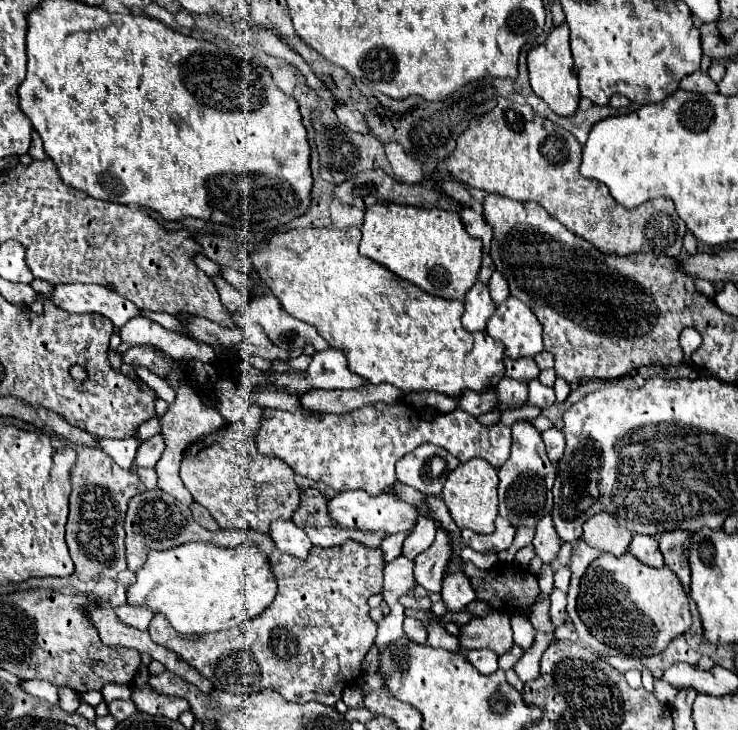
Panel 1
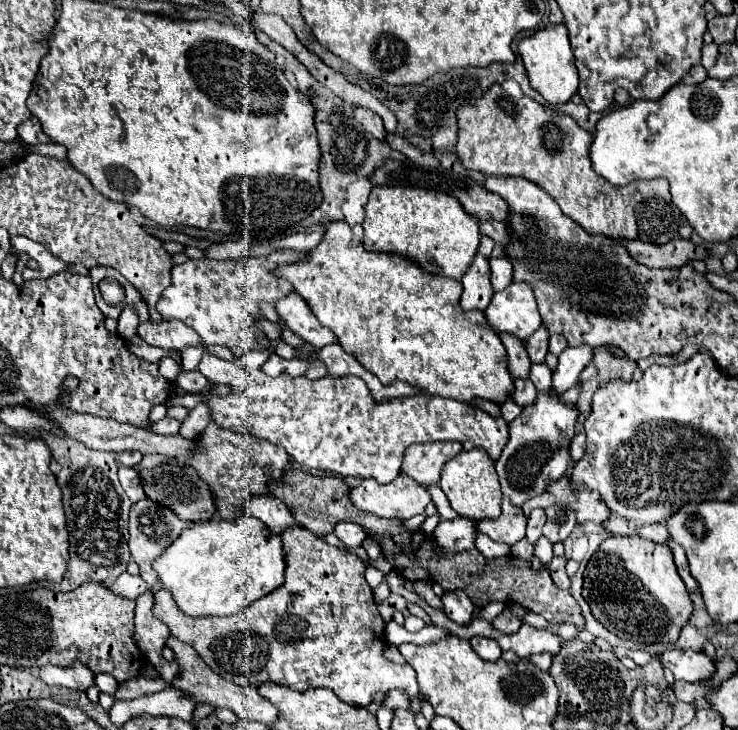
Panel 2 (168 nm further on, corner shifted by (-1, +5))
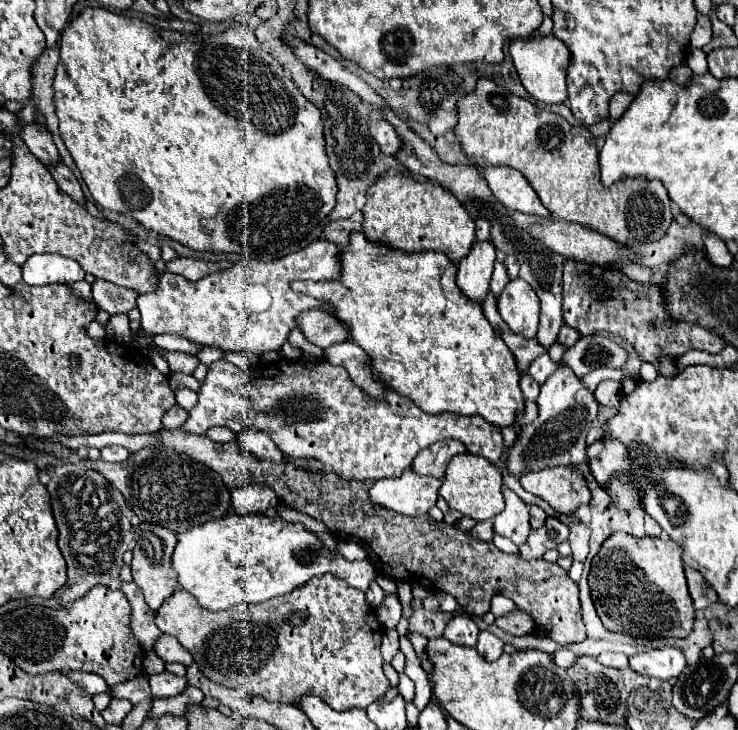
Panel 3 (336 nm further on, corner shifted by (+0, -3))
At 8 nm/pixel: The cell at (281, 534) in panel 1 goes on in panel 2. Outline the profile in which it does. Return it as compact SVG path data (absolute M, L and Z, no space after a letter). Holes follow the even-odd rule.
M253 494L253 498L249 498L247 502L247 510L255 518L259 518L273 534L281 534L287 526L295 524L289 508L279 498L269 494Z

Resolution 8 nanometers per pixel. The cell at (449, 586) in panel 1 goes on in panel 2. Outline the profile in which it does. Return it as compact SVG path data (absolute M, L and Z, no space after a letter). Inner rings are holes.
M455 590L455 592L445 592L443 598L443 608L445 608L445 614L457 622L457 624L469 624L471 622L471 616L473 616L473 602L469 602L467 594L463 594L461 590Z

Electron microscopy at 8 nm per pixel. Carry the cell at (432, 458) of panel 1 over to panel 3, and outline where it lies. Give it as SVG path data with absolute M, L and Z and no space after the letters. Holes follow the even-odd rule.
M444 440L444 442L436 442L432 444L428 450L422 450L414 464L412 470L420 476L432 476L442 480L444 478L444 470L448 466L448 462L456 456L466 452L466 446L460 440Z

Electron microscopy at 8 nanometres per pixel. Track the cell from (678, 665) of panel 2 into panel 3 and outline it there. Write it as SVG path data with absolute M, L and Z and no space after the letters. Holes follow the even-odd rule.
M660 648L630 658L630 668L644 676L654 676L660 680L674 680L686 668L686 656L680 648Z

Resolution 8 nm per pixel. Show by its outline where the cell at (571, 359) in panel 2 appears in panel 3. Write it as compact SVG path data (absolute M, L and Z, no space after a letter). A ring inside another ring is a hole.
M602 334L580 338L562 356L562 364L568 366L580 380L596 368L620 368L624 362L626 350Z

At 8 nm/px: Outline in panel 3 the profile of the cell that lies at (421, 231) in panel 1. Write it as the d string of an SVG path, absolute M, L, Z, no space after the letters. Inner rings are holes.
M390 176L372 184L366 198L366 206L362 208L362 226L370 242L374 240L402 250L440 250L454 264L472 250L474 218L450 190L438 184Z

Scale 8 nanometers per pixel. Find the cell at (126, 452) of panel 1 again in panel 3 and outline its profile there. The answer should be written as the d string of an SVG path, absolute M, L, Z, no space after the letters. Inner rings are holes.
M172 374L170 376L170 388L178 390L178 388L188 388L188 390L198 390L200 382L192 376L192 374Z

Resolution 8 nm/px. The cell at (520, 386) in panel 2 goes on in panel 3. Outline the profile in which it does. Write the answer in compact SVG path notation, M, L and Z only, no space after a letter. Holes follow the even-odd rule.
M522 374L522 378L520 378L520 388L522 388L522 394L524 394L526 400L536 400L536 398L538 398L540 386L530 378L530 374Z

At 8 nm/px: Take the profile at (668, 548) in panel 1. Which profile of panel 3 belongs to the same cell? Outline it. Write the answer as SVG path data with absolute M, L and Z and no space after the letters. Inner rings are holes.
M684 568L684 572L686 572L686 582L688 582L688 592L692 596L696 610L704 610L706 606L718 602L716 592L706 584L706 580L700 572L696 572L692 568Z

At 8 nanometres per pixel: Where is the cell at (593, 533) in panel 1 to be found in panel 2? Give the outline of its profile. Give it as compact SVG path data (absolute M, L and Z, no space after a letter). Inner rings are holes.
M569 474L549 484L543 494L539 494L537 498L531 498L521 508L525 510L525 514L529 514L533 508L548 508L557 504L573 510L579 524L587 520L603 524L609 518L609 508L605 506L601 496L595 490L589 490L587 486L573 484Z

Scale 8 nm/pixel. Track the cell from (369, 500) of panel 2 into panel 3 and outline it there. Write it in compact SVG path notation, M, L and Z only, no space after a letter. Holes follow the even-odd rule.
M406 470L400 478L386 478L374 482L368 490L374 506L394 510L404 516L424 516L438 498L440 480L428 476L416 476L416 472Z

